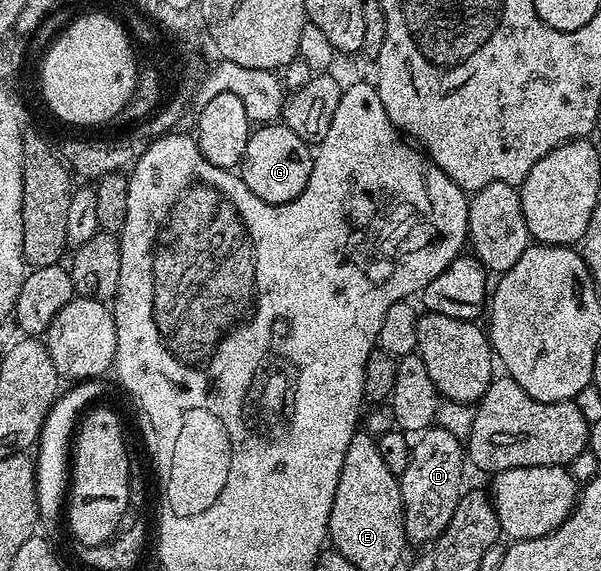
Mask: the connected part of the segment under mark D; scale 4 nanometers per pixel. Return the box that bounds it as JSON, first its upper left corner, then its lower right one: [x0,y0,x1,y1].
[399,427,465,543]

